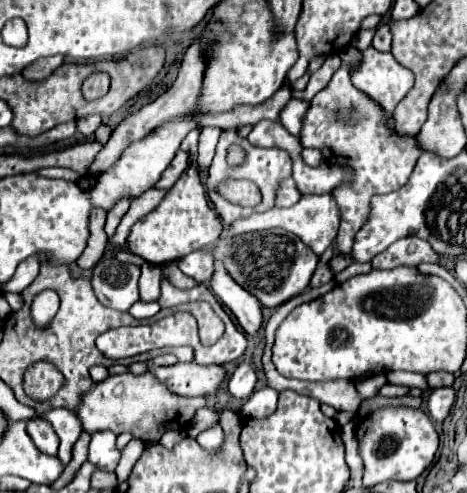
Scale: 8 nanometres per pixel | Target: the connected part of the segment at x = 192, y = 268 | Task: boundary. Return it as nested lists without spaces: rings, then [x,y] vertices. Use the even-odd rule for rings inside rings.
[[[194,251],[186,257],[182,257],[180,261],[176,261],[180,271],[194,277],[198,283],[204,281],[208,283],[212,279],[212,273],[214,273],[214,259],[210,253],[206,251]]]

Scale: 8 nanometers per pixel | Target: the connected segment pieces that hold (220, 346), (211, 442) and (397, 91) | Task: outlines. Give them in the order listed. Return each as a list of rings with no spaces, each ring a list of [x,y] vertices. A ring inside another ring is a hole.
[[[212,301],[212,309],[216,311],[216,315],[224,321],[226,325],[226,331],[224,335],[210,347],[204,347],[204,345],[196,345],[196,361],[200,365],[210,365],[210,363],[230,363],[234,359],[238,359],[244,349],[246,349],[246,335],[234,325],[234,321],[230,319],[230,315],[224,311],[224,307],[216,301]]]
[[[212,425],[212,427],[204,429],[204,431],[196,437],[196,441],[198,441],[204,449],[208,449],[208,451],[220,449],[220,445],[222,445],[222,441],[224,441],[222,427],[220,427],[220,425]]]
[[[374,47],[362,51],[362,59],[350,69],[350,77],[354,87],[368,93],[388,113],[404,99],[414,81],[412,71],[400,65],[392,53],[380,53]]]

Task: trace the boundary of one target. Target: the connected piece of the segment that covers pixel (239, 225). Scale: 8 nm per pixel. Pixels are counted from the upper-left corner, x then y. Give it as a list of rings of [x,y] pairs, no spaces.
[[[304,195],[296,205],[286,207],[286,209],[278,209],[272,207],[264,213],[254,213],[252,217],[246,219],[238,219],[230,225],[228,235],[240,235],[240,233],[248,233],[248,231],[264,231],[264,229],[272,229],[272,227],[282,227],[294,235],[298,235],[316,255],[322,255],[332,241],[338,235],[338,227],[340,227],[340,213],[336,209],[336,203],[332,201],[332,195]]]

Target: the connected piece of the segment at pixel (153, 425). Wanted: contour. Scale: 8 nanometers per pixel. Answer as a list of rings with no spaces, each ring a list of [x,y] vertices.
[[[146,371],[142,375],[122,373],[104,379],[102,383],[94,385],[90,393],[82,397],[82,405],[76,413],[82,419],[86,433],[112,431],[114,435],[120,435],[128,431],[134,439],[142,439],[146,445],[150,445],[158,443],[168,427],[184,429],[186,423],[190,423],[196,411],[202,407],[206,407],[206,397],[176,395],[150,371]]]

